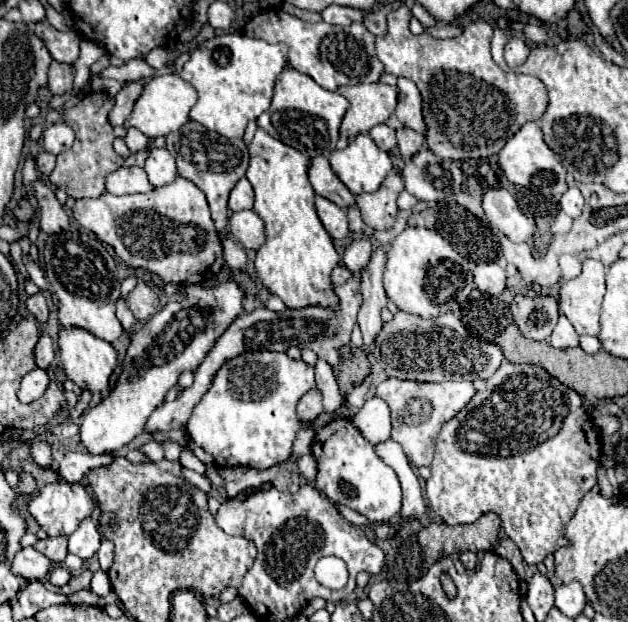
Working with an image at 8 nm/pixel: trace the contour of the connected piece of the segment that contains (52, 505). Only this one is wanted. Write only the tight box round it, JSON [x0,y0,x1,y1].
[28,480,94,536]

